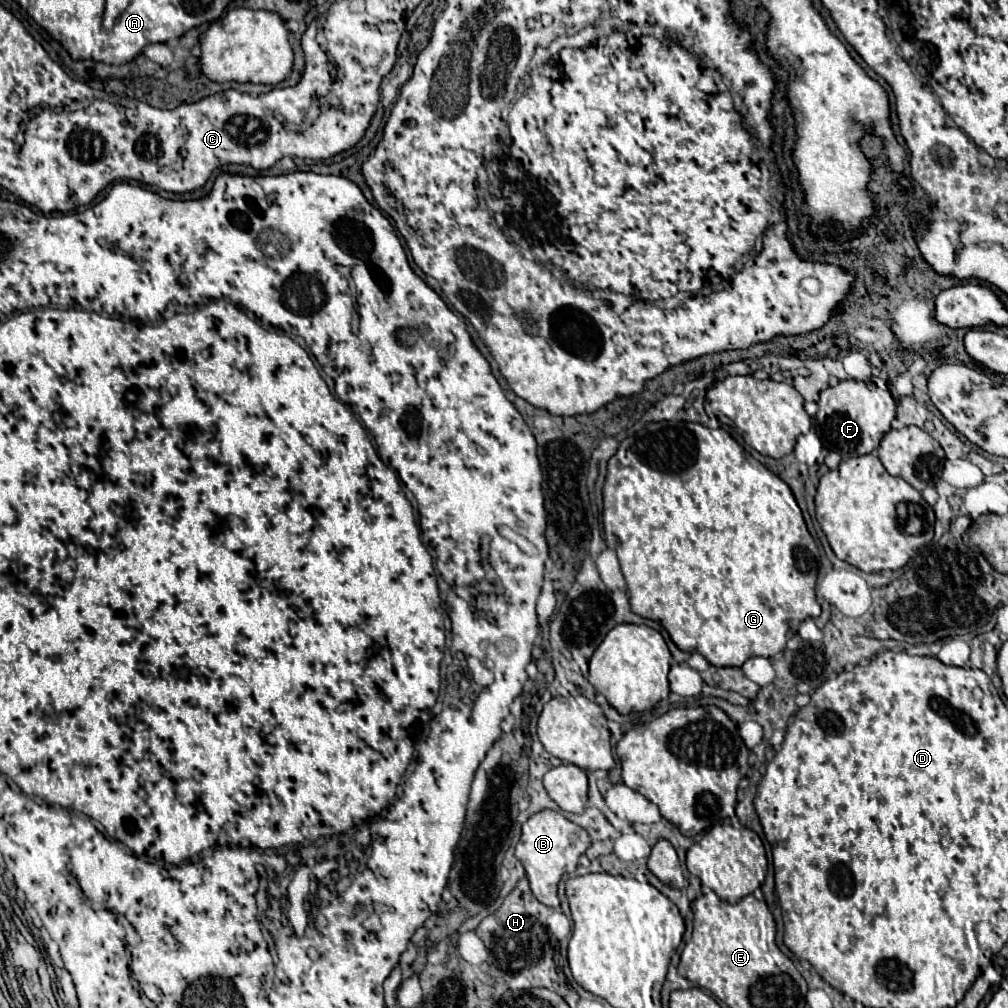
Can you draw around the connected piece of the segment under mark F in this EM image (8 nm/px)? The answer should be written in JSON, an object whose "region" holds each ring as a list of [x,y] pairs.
{"region":[[[842,380],[820,392],[818,414],[814,416],[818,434],[826,450],[848,456],[864,456],[878,448],[882,436],[890,430],[896,416],[896,402],[888,389],[880,389],[873,382]]]}

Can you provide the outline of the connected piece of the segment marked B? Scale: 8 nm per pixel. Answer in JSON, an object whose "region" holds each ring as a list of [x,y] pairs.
{"region":[[[542,810],[542,812],[530,816],[528,822],[522,824],[522,838],[516,844],[516,858],[526,868],[530,888],[542,904],[546,904],[554,910],[560,908],[558,882],[560,882],[562,874],[566,872],[566,848],[570,848],[570,846],[588,848],[592,844],[590,840],[592,838],[588,836],[588,832],[582,826],[570,822],[568,818],[562,816],[562,812],[556,812],[556,810]]]}

